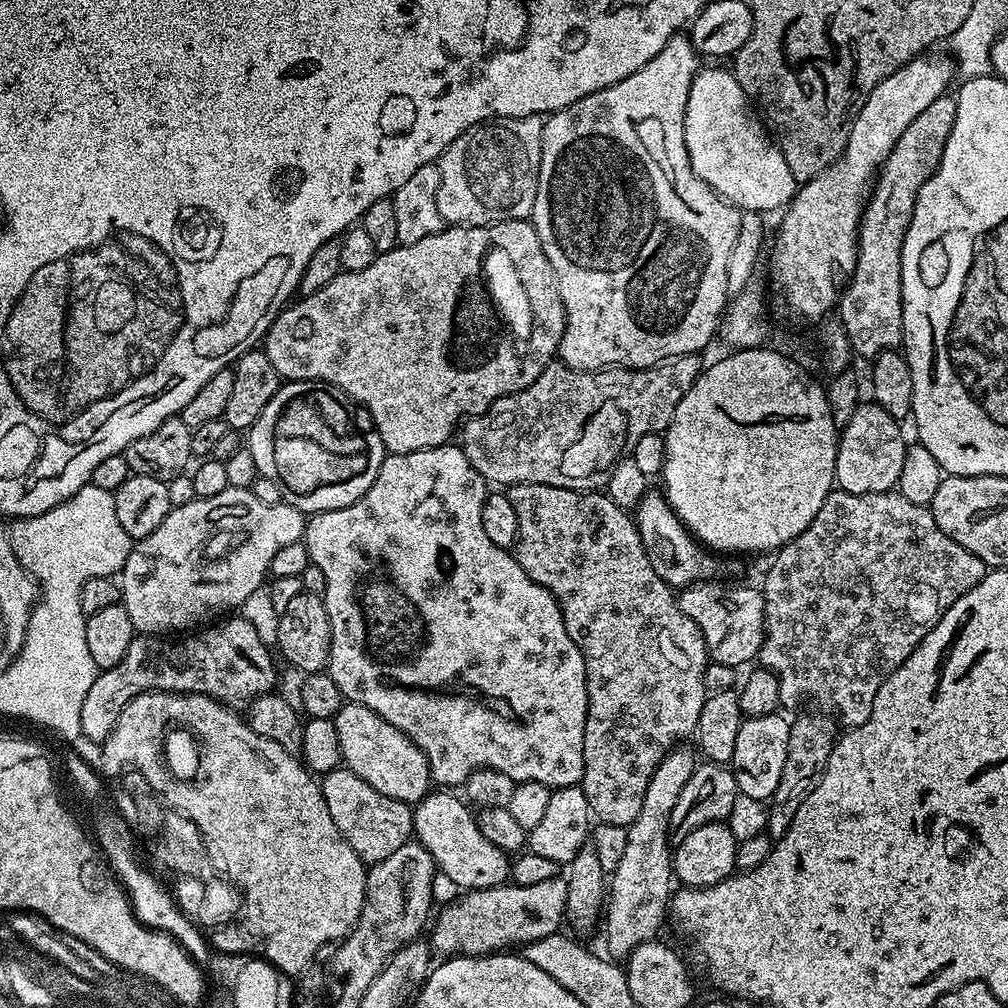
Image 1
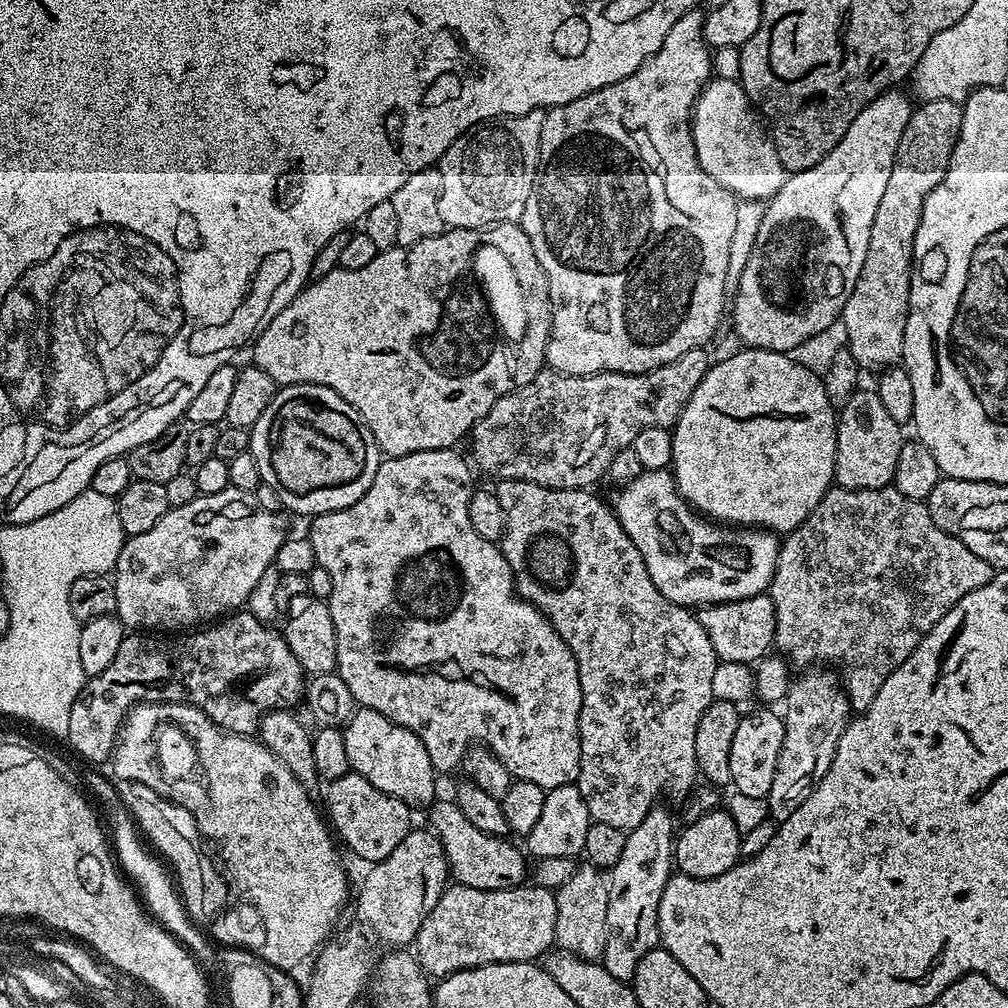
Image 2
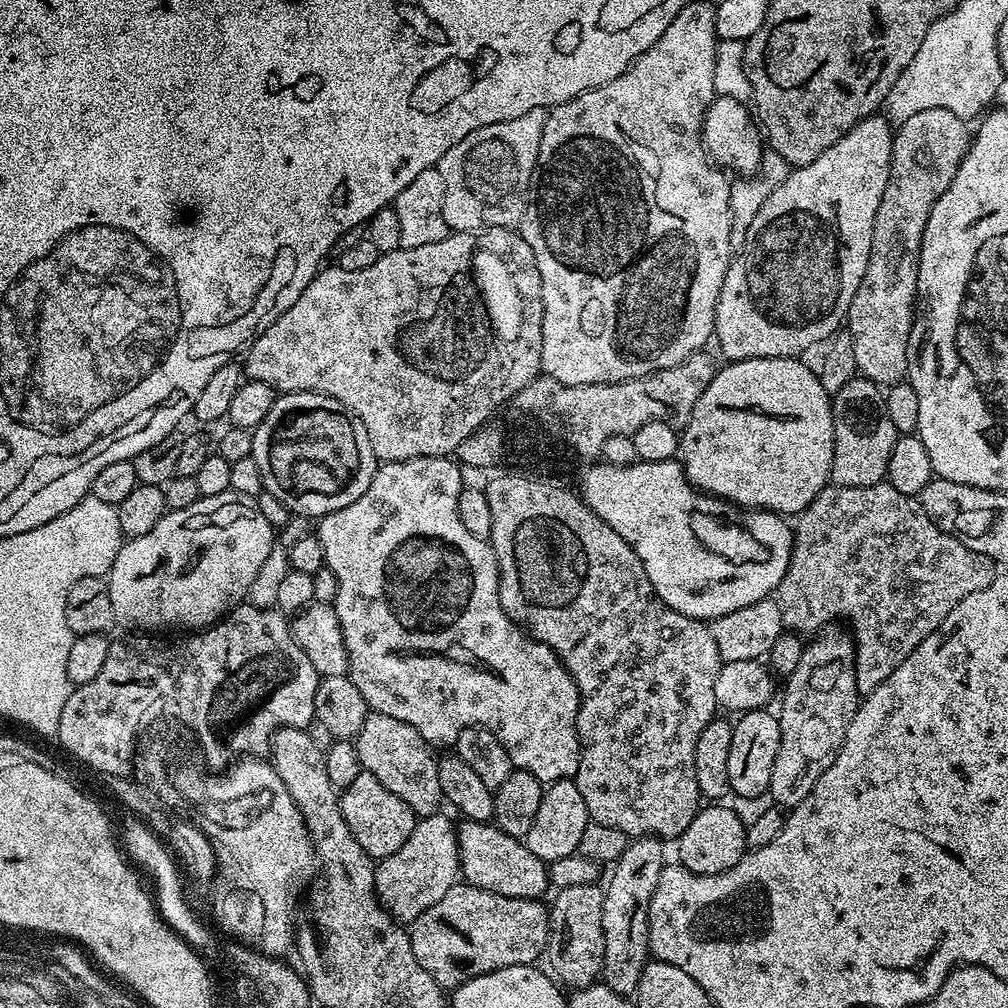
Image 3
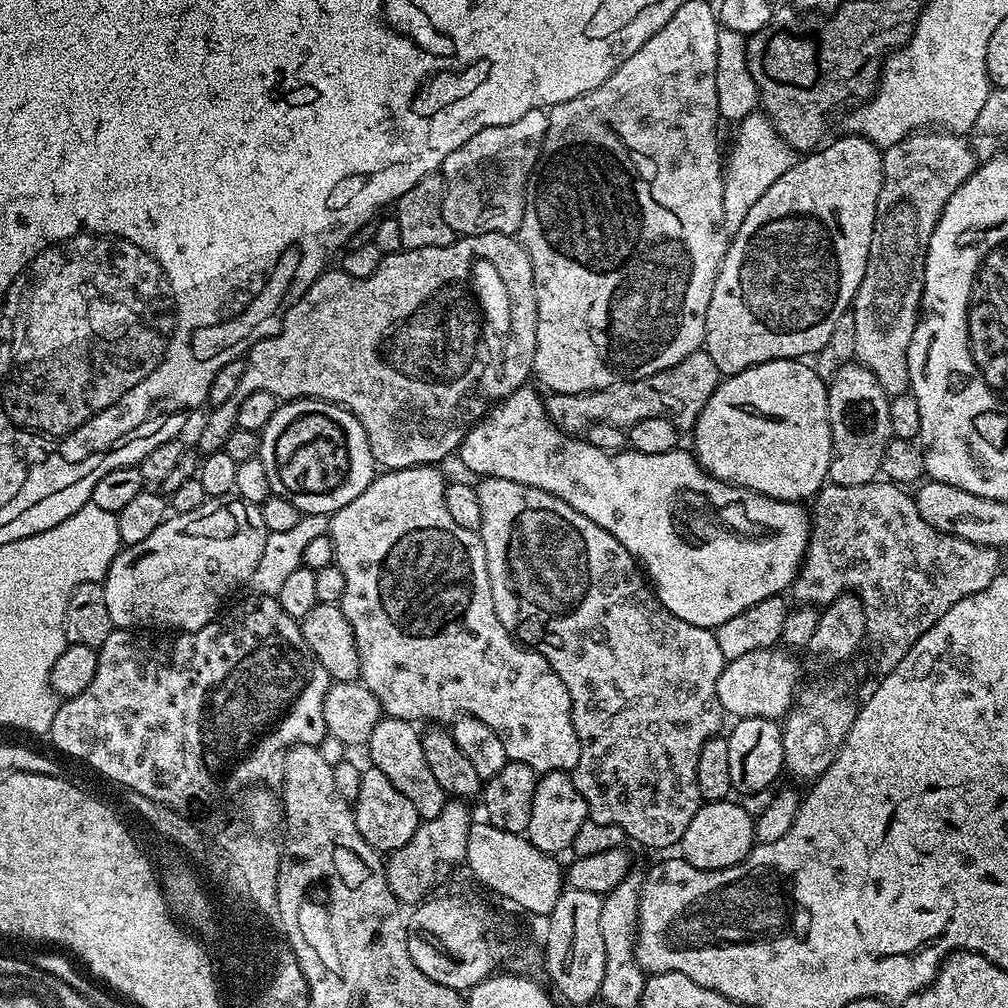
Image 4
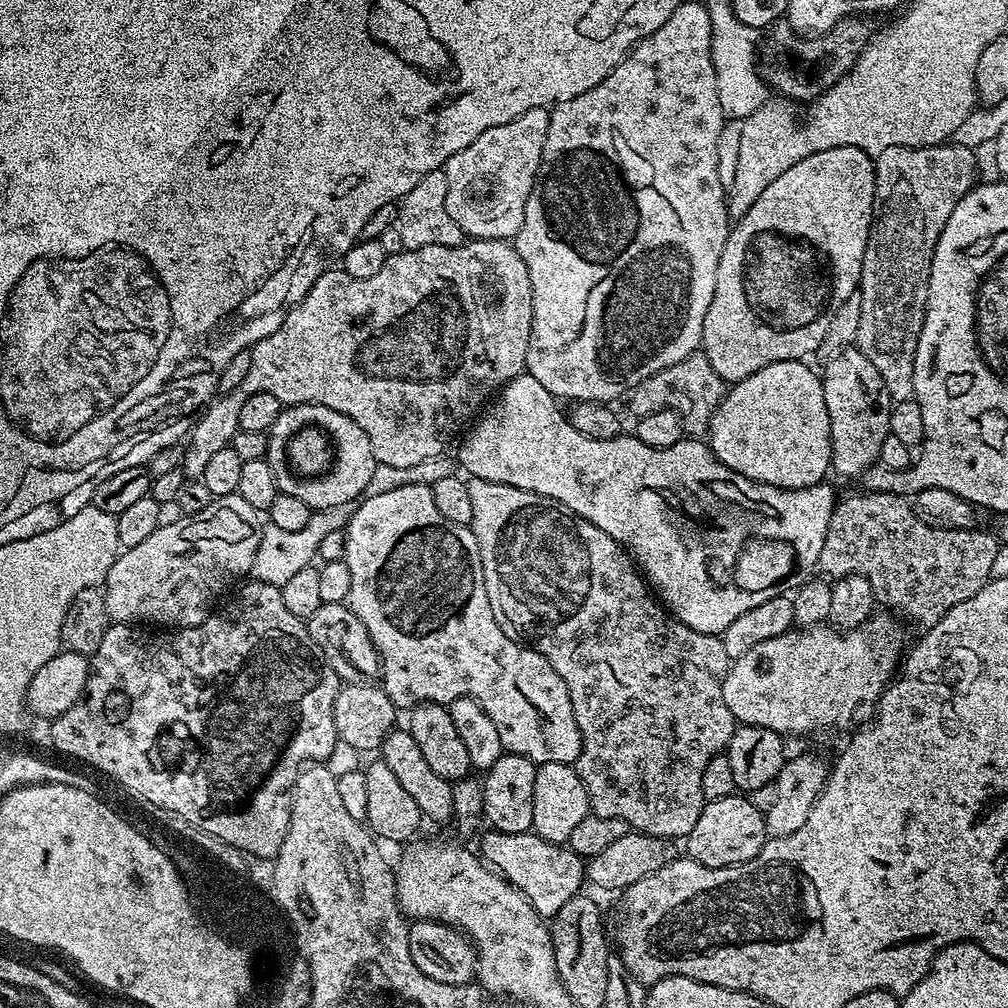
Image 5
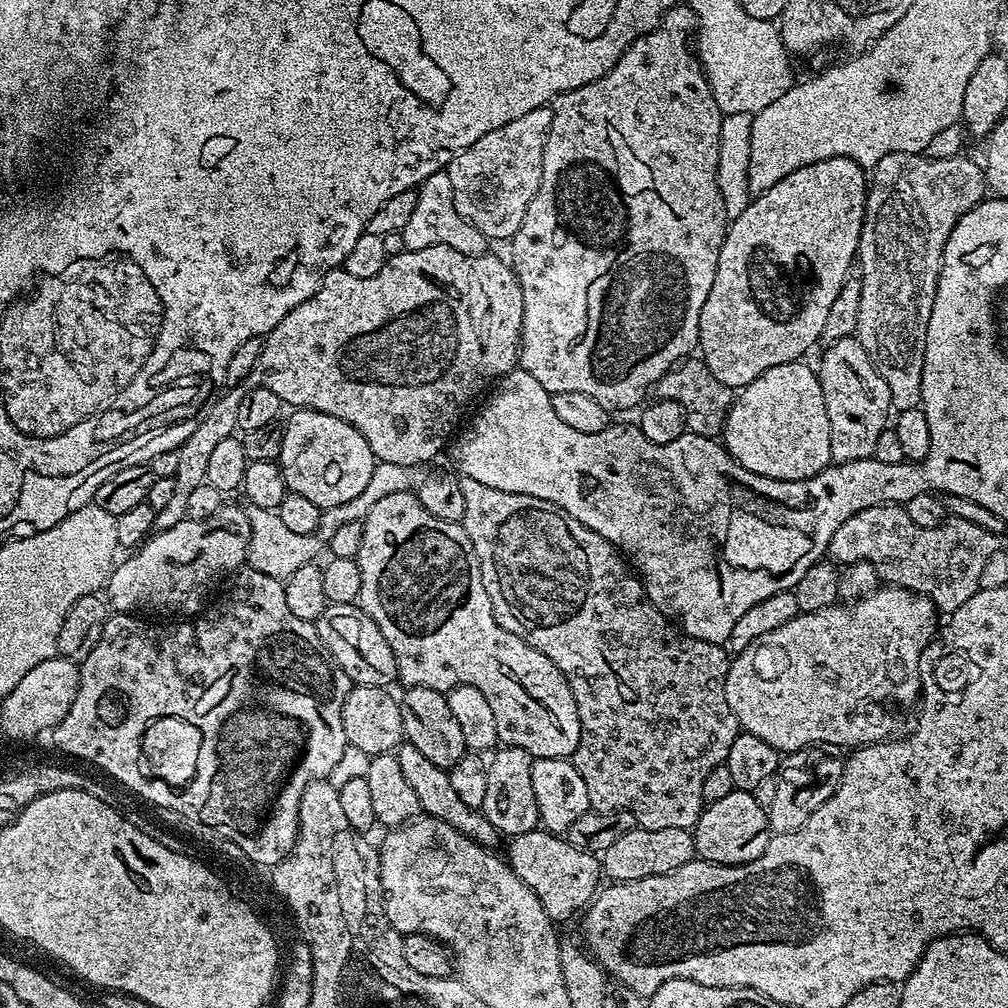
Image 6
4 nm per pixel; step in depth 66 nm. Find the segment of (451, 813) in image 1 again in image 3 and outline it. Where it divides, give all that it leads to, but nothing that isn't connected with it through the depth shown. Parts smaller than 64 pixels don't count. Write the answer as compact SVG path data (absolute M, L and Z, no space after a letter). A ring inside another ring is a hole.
M482 820L459 821L456 830L456 841L460 851L460 875L467 883L482 890L493 891L494 894L505 895L506 898L540 900L543 892L550 888L548 879L549 865L538 858L538 854L530 854L530 850L517 837L506 834L495 823Z

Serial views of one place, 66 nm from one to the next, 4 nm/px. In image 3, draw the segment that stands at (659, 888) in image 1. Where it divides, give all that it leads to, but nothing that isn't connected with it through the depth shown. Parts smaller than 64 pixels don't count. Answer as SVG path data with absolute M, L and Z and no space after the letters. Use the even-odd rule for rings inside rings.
M641 836L629 843L628 849L621 854L611 869L612 877L604 888L604 901L602 902L602 930L605 934L605 956L602 971L602 982L610 986L618 994L631 997L638 990L638 978L642 978L644 965L650 959L648 935L650 934L650 898L654 898L654 890L658 886L658 878L662 874L666 857L665 845L657 837Z

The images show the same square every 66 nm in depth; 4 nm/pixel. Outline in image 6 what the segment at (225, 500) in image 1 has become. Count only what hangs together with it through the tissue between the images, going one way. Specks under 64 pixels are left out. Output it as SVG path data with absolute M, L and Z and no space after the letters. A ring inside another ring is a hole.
M186 518L178 526L145 539L130 560L121 559L113 567L106 585L111 611L116 614L177 612L180 618L192 618L203 612L208 591L223 576L231 577L245 563L248 554L248 538L243 531L208 527L212 526Z

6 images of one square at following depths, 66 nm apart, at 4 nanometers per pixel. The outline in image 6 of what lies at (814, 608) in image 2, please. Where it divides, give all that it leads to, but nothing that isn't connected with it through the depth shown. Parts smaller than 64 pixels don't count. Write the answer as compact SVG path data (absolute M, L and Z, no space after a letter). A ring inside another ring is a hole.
M879 504L846 518L846 522L838 526L834 538L829 542L827 555L840 566L859 560L870 562L876 567L876 572L885 585L909 588L911 592L928 597L941 613L951 614L958 610L958 606L962 606L962 602L980 591L982 570L985 569L986 562L990 562L991 555L1001 548L1002 540L999 535L975 525L972 521L966 521L965 518L952 516L938 526L923 528L910 522L901 505Z

